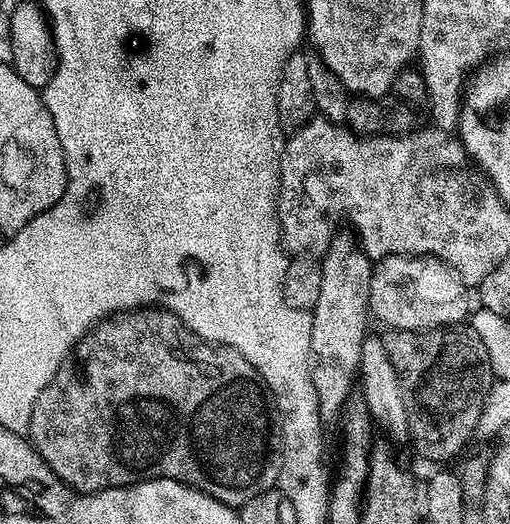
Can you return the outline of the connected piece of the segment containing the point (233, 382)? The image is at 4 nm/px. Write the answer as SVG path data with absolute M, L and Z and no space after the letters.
M128 308L97 321L75 343L70 360L64 362L48 386L34 400L32 410L29 412L27 437L42 456L44 463L52 469L53 475L81 494L92 494L96 490L133 486L139 482L165 478L193 486L194 489L201 490L203 494L208 494L211 498L226 503L227 506L233 508L243 506L261 485L259 484L260 473L264 470L264 457L268 454L268 429L272 426L273 418L270 413L269 395L255 368L237 350L200 338L189 326L185 326L179 315L173 313L172 310L168 308L161 308L162 310L138 309L140 308Z

